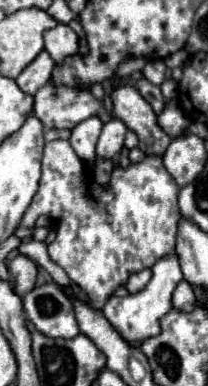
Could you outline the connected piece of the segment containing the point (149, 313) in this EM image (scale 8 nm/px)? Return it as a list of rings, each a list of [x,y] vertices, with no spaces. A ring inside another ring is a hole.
[[[170,255],[166,259],[160,259],[160,263],[152,267],[152,279],[142,291],[126,297],[112,295],[104,305],[102,313],[112,323],[112,327],[122,335],[122,339],[126,339],[134,347],[140,347],[142,341],[156,337],[160,333],[160,319],[172,309],[172,291],[180,281],[182,281],[182,271],[180,271],[178,257]]]

